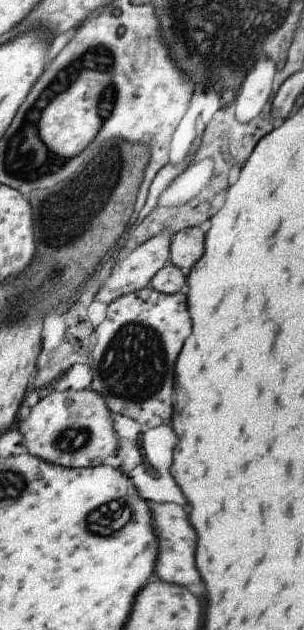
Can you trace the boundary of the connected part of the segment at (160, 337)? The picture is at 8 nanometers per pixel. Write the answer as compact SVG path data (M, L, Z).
M146 286L120 296L107 305L106 318L95 327L96 344L91 349L89 388L99 393L115 414L128 416L141 425L141 431L168 425L172 417L172 385L170 369L184 339L190 335L192 323L186 309L184 291L165 294Z

